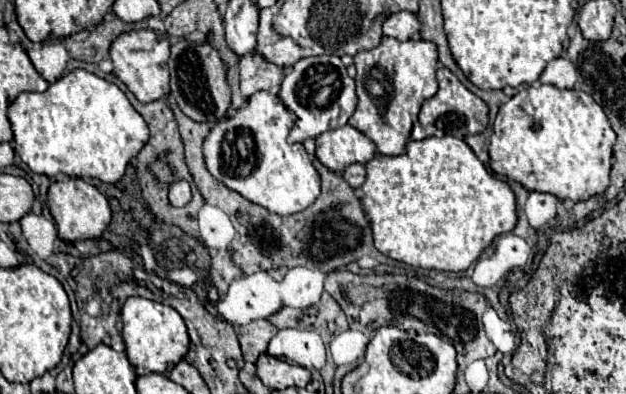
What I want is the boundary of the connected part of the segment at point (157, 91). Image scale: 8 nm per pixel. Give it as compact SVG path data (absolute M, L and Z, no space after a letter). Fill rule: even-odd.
M133 29L127 33L121 33L109 49L111 61L113 61L113 73L119 77L127 89L141 101L157 101L169 95L169 71L167 71L167 61L169 61L169 39L163 35L157 35L155 31L149 29Z

